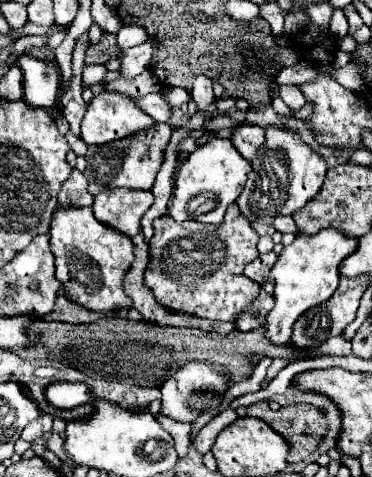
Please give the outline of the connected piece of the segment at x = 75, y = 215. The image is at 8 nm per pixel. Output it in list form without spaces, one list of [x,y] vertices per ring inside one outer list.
[[[64,208],[52,216],[50,226],[50,244],[56,256],[56,278],[66,290],[66,298],[92,310],[92,312],[120,312],[130,310],[132,300],[124,294],[124,276],[134,260],[134,244],[128,236],[120,236],[110,228],[104,228],[92,214],[92,208]]]

